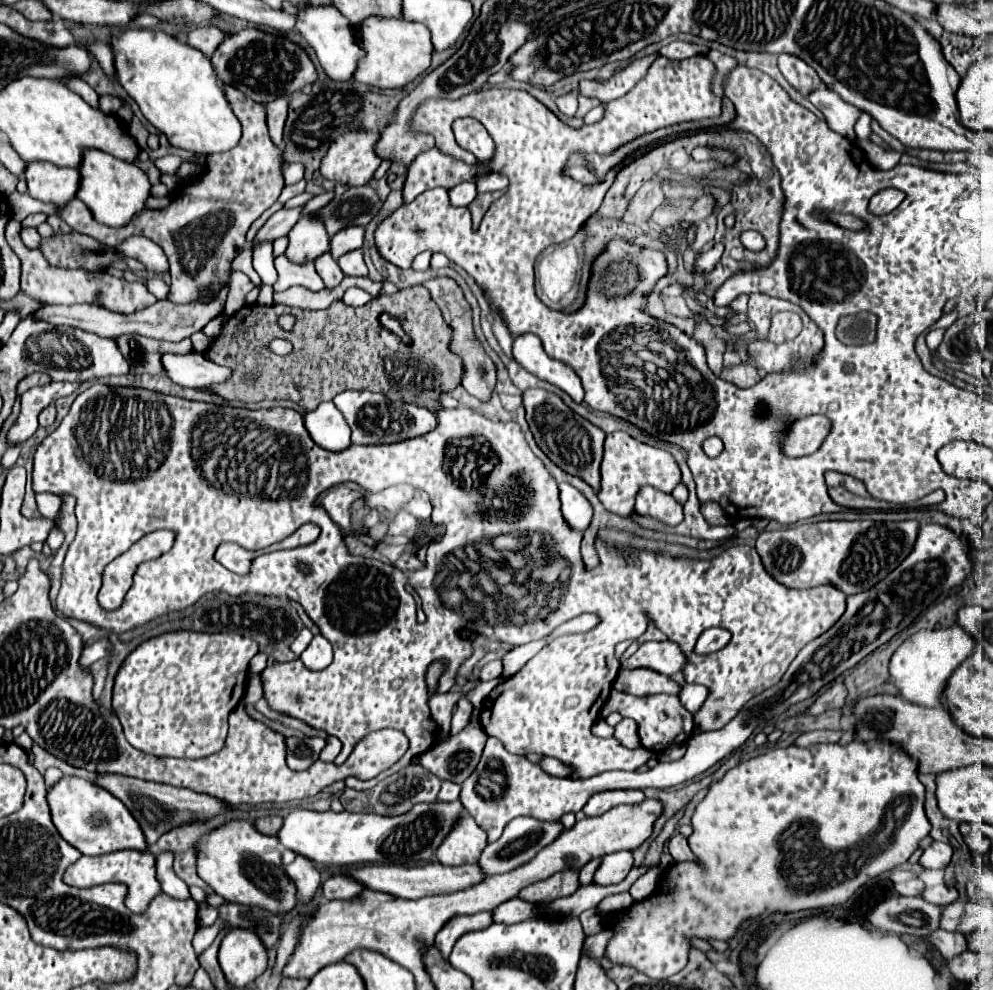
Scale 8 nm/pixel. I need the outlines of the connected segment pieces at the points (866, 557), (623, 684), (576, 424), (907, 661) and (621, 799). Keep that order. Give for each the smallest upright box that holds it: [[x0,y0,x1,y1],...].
[[762,521,920,595],[614,669,682,695],[522,389,606,491],[890,627,976,707],[582,791,644,817]]

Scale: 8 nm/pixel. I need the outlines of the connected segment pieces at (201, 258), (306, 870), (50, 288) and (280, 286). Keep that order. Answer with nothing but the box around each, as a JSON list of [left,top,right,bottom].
[[58,87,284,303],[286,855,322,903],[5,221,158,313],[274,255,324,291]]

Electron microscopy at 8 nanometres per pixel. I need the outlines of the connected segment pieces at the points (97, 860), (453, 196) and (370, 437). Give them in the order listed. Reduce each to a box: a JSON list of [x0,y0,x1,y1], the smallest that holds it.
[[64,851,162,913],[450,181,476,205],[334,391,436,445]]

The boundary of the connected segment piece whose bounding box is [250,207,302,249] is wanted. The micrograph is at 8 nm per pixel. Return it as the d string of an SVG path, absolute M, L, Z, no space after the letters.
M296 207L296 209L280 209L278 213L274 213L266 223L264 227L256 233L254 241L250 243L250 247L254 249L256 245L264 243L264 241L274 241L278 237L284 237L288 235L288 229L292 229L292 225L302 217L302 209Z

